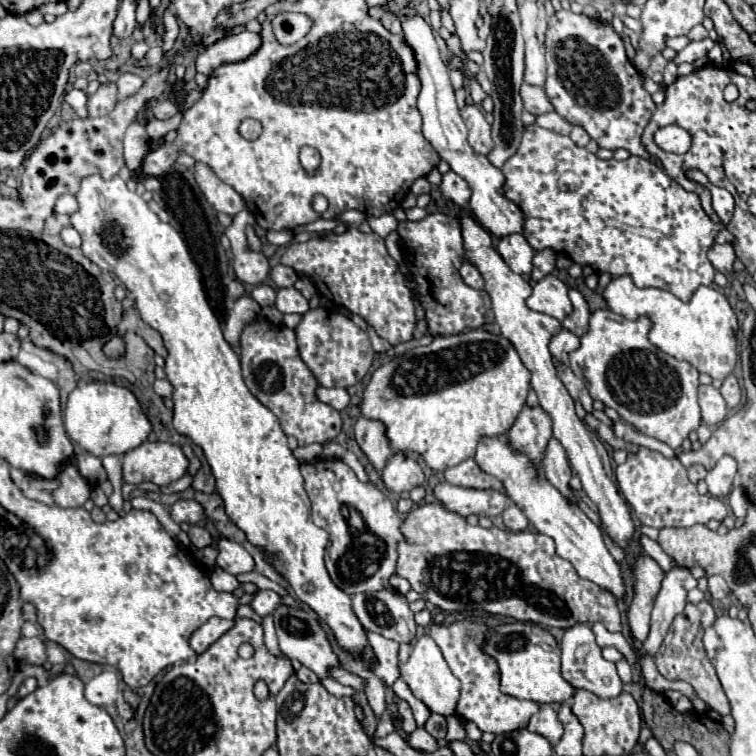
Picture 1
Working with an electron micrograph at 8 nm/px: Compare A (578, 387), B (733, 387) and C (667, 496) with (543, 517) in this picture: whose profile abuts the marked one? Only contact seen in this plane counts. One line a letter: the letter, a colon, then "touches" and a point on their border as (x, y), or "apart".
A: apart
B: apart
C: apart

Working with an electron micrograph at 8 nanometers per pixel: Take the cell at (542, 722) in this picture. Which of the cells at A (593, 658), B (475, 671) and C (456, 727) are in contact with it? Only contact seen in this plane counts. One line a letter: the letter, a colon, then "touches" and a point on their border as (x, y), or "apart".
A: apart
B: touches (532, 715)
C: apart

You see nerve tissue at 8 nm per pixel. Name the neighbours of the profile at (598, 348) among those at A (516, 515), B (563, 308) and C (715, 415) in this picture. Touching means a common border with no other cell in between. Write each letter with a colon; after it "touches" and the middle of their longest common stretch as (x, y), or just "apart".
A: apart
B: apart
C: touches (698, 403)

